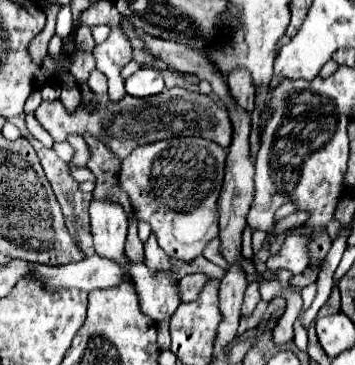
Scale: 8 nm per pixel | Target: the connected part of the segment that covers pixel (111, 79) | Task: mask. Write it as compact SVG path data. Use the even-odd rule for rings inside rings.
M111 27L109 37L103 43L95 45L95 49L91 53L97 61L97 69L107 77L109 99L111 101L121 101L127 95L125 81L121 77L121 69L133 57L133 47L131 47L127 35L121 29Z

